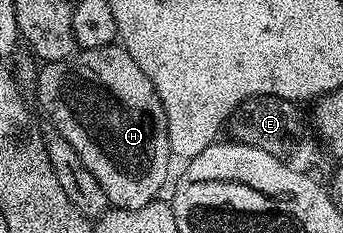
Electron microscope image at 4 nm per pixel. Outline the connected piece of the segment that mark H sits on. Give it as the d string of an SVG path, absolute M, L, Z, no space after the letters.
M83 48L75 51L69 60L43 63L38 74L37 92L38 104L50 119L49 127L59 132L68 146L80 154L80 162L92 170L92 178L100 182L107 201L113 207L140 210L140 206L148 206L159 199L161 192L158 191L165 186L166 171L172 163L164 106L152 82L148 82L148 74L136 66L125 48Z

